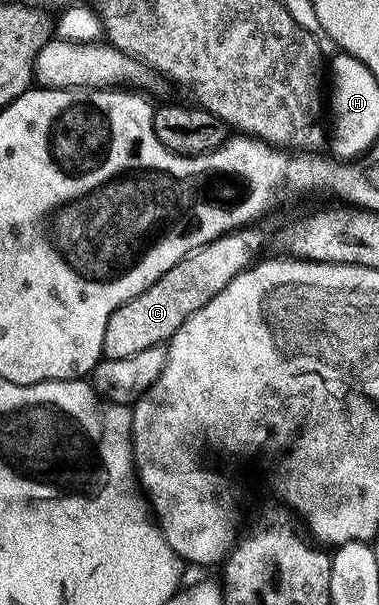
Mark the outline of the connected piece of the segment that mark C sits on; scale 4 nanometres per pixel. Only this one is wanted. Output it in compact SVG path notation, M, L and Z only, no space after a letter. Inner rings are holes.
M257 227L239 228L229 235L219 235L211 243L205 243L185 255L168 273L164 273L139 295L120 305L108 317L108 329L104 329L102 353L105 358L132 357L140 349L165 344L188 321L196 309L200 309L232 281L240 272L255 262L254 256L264 243L263 233Z

